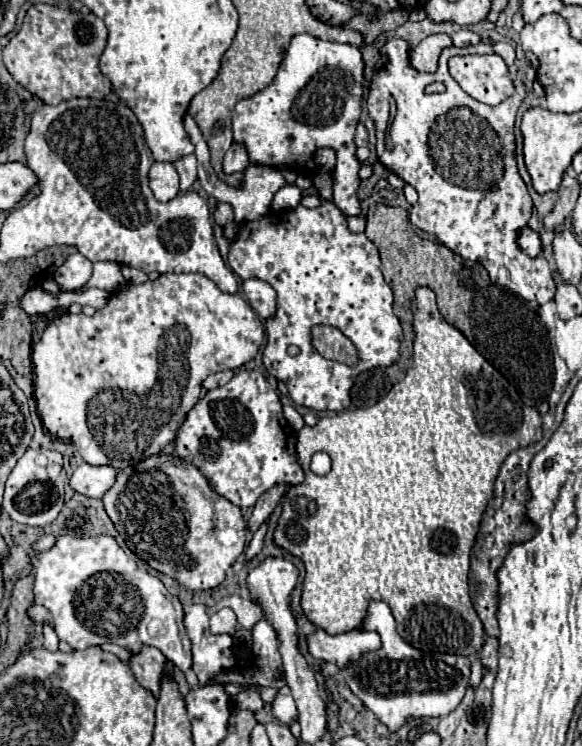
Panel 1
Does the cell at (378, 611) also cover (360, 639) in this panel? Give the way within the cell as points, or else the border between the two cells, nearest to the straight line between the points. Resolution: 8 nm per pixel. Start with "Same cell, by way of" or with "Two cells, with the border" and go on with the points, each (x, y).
Two cells, with the border (341, 670), (350, 663), (358, 662), (366, 653), (377, 651), (382, 647), (379, 633), (376, 633), (374, 630), (365, 630), (361, 627)

